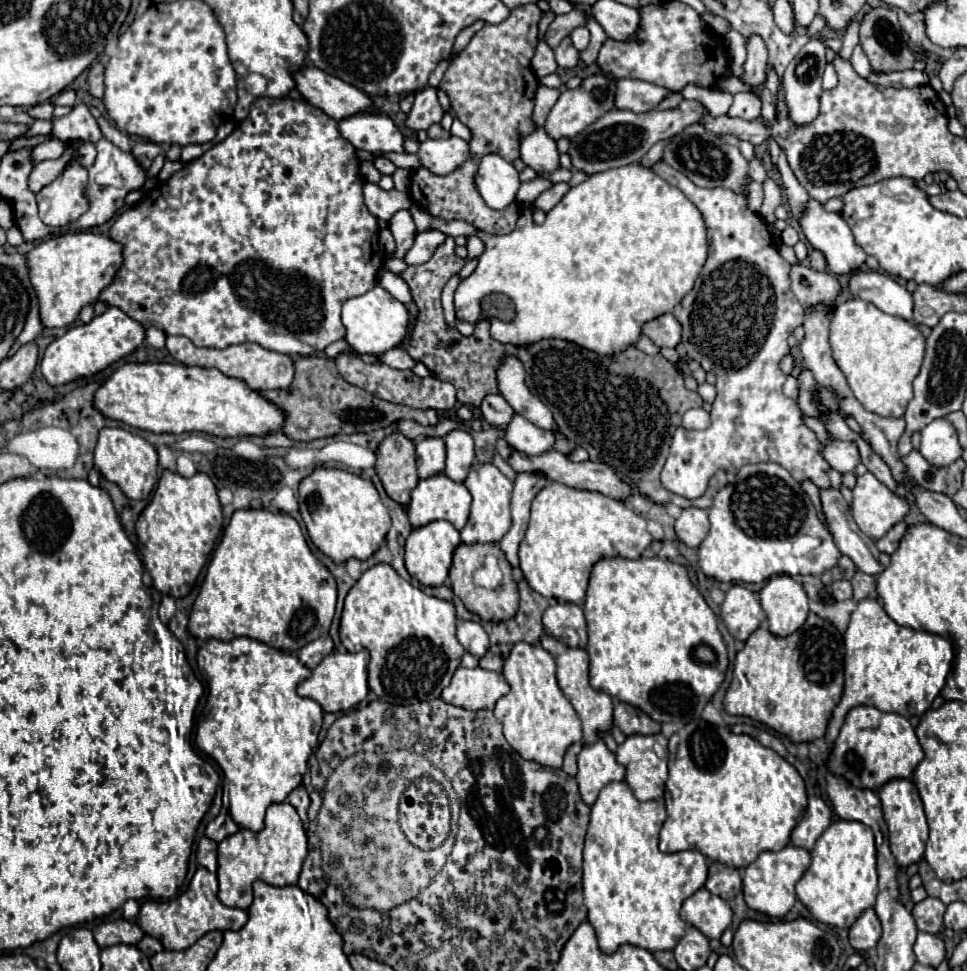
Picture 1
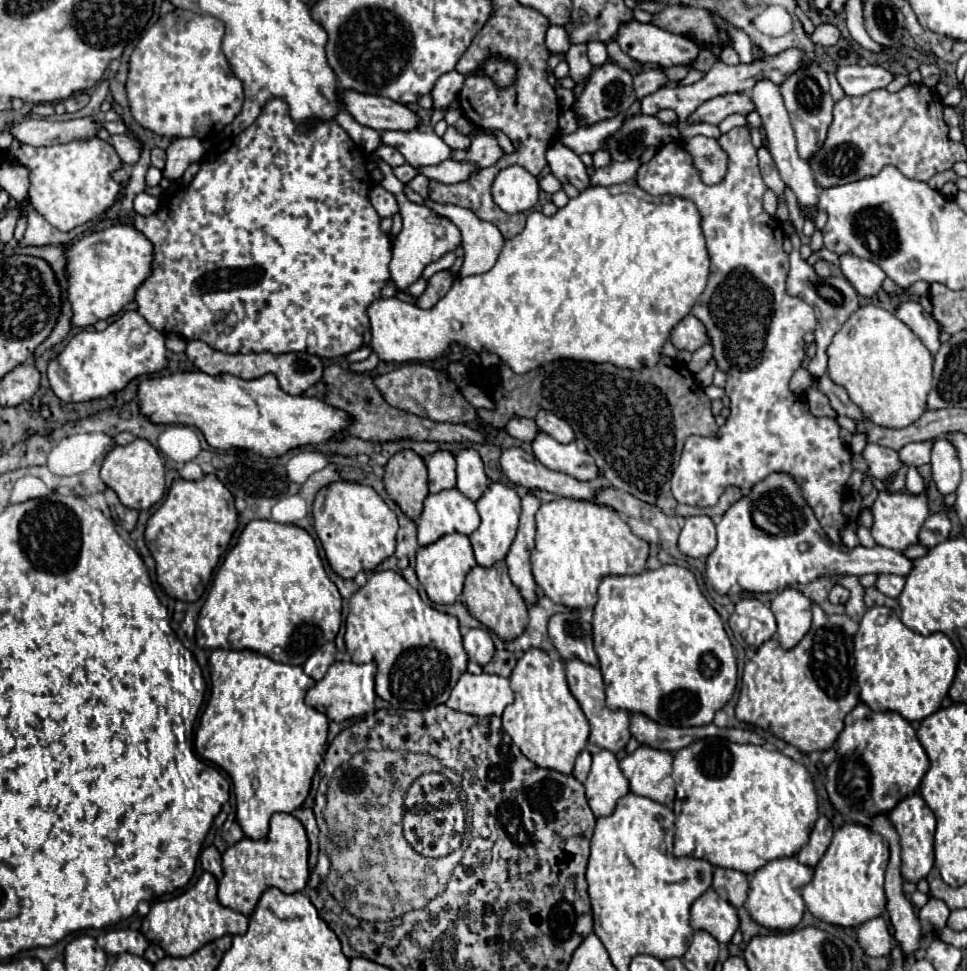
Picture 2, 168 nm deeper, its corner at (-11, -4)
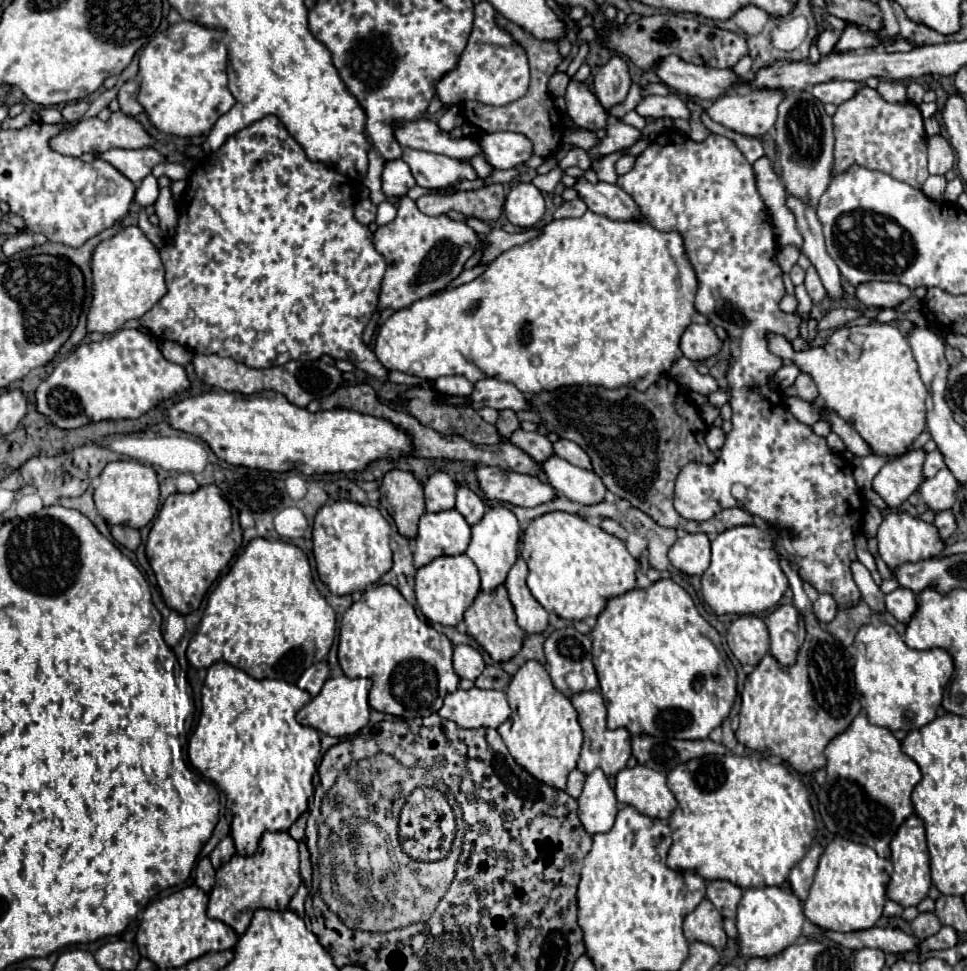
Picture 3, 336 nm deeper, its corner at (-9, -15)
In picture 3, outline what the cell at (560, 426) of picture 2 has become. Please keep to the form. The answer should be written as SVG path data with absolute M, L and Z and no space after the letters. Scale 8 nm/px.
M559 438L555 444L553 444L553 450L557 456L565 458L567 462L579 466L579 468L587 468L591 470L591 460L589 456L583 452L583 448L579 448L575 442L567 440L567 438Z

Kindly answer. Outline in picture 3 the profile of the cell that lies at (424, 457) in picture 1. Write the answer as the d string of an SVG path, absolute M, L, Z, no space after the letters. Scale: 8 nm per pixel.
M443 470L435 472L425 480L425 502L427 512L441 512L455 506L455 492L457 484L451 480L451 476Z

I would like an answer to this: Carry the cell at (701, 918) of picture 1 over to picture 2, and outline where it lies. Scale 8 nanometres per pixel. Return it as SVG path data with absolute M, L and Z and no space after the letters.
M707 889L691 905L691 927L711 933L719 943L729 943L739 927L737 911L725 899L717 897L713 889Z

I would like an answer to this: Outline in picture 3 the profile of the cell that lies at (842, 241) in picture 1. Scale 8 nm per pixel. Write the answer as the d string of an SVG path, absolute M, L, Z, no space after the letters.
M863 282L857 286L857 300L869 308L893 308L909 296L909 288L891 282Z

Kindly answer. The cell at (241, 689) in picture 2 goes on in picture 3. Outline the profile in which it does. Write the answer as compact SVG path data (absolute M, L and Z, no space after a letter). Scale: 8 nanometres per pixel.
M215 662L207 670L201 718L189 740L189 762L225 792L227 808L233 814L231 836L237 852L243 856L255 854L259 838L265 830L289 830L289 826L307 810L307 800L313 792L313 774L321 756L319 732L311 726L301 726L295 720L295 714L307 702L311 702L311 694L285 680L257 680L227 662Z

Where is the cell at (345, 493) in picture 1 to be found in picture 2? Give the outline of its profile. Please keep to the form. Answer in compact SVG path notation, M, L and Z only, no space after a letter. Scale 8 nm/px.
M347 481L331 483L317 493L313 501L313 527L331 569L345 579L353 579L359 571L373 571L381 561L391 557L399 529L397 515L375 489Z

